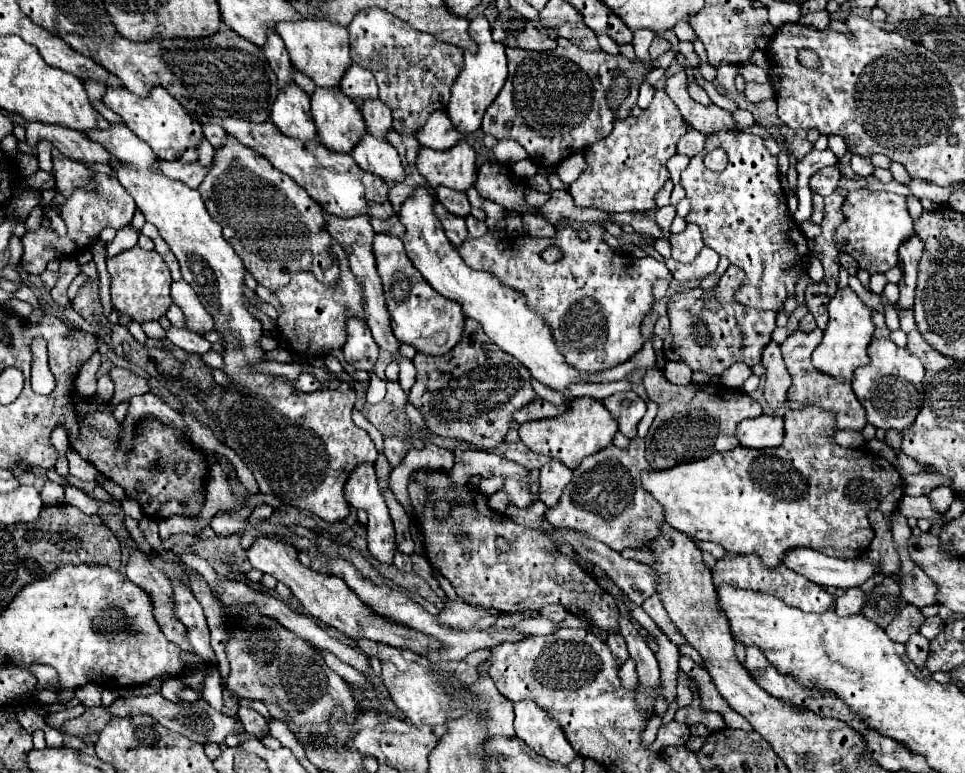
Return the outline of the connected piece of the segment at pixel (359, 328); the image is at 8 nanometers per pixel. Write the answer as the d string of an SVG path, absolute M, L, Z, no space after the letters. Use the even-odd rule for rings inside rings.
M349 318L347 320L347 342L343 346L343 354L345 354L345 360L351 364L351 366L359 366L355 370L371 370L377 362L377 356L379 356L379 346L375 344L367 324L359 318Z

